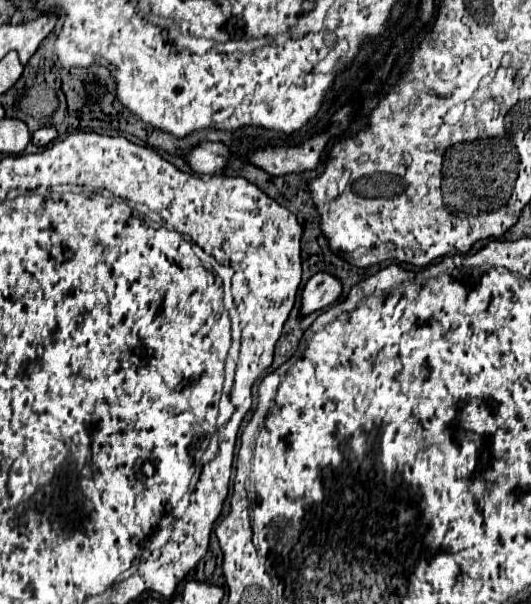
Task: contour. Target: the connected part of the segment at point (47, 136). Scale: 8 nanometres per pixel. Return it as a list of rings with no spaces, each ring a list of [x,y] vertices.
[[[41,127],[41,129],[37,129],[35,133],[33,133],[33,143],[37,145],[37,147],[45,147],[45,145],[49,145],[51,141],[55,141],[57,139],[57,131],[53,129],[53,127]]]

